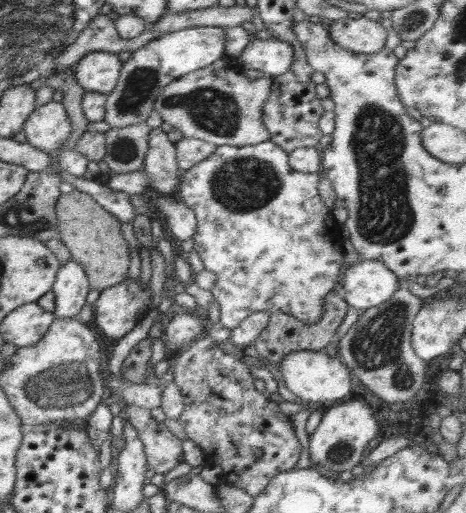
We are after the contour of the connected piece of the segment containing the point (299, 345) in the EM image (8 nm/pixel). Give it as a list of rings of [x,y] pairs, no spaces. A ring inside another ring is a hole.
[[[332,290],[325,296],[324,313],[315,324],[305,324],[302,320],[297,320],[286,312],[277,311],[270,313],[268,325],[254,340],[258,356],[264,362],[281,363],[286,354],[295,351],[323,351],[325,346],[332,341],[337,328],[341,326],[341,322],[343,322],[343,319],[351,309],[351,306],[345,302],[345,299]]]

